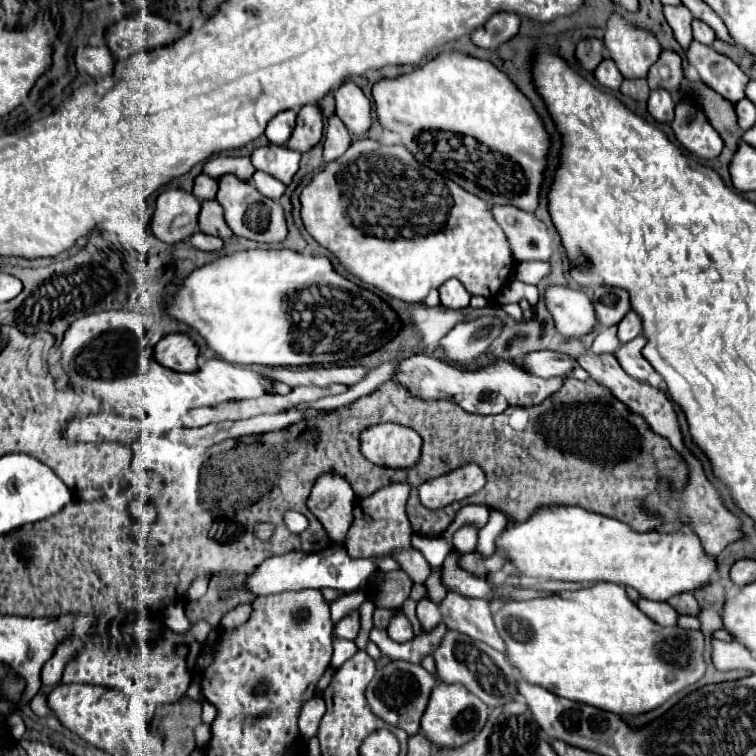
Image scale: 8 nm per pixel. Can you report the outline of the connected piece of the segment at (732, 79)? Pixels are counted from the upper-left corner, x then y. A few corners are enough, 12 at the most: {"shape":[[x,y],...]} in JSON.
{"shape":[[699,41],[687,61],[731,103],[745,97],[749,77],[729,57]]}

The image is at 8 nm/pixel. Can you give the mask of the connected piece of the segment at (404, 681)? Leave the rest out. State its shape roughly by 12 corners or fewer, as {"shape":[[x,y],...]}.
{"shape":[[391,661],[369,683],[377,717],[419,733],[435,677]]}

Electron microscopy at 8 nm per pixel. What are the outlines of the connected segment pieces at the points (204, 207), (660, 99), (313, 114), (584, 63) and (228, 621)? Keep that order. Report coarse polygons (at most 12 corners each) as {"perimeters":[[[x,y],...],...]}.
{"perimeters":[[[203,201],[199,229],[219,239],[233,231],[225,223],[219,201]],[[651,91],[647,109],[657,123],[671,123],[675,101],[669,91]],[[319,105],[297,113],[289,147],[299,153],[319,143],[323,115]],[[583,39],[575,57],[585,71],[595,71],[601,63],[603,43]],[[239,605],[221,619],[221,629],[237,629],[249,619],[251,605]]]}

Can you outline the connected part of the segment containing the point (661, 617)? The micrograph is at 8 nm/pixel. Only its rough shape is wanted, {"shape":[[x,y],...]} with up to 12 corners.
{"shape":[[639,599],[637,607],[657,625],[677,627],[677,611],[659,601]]}

